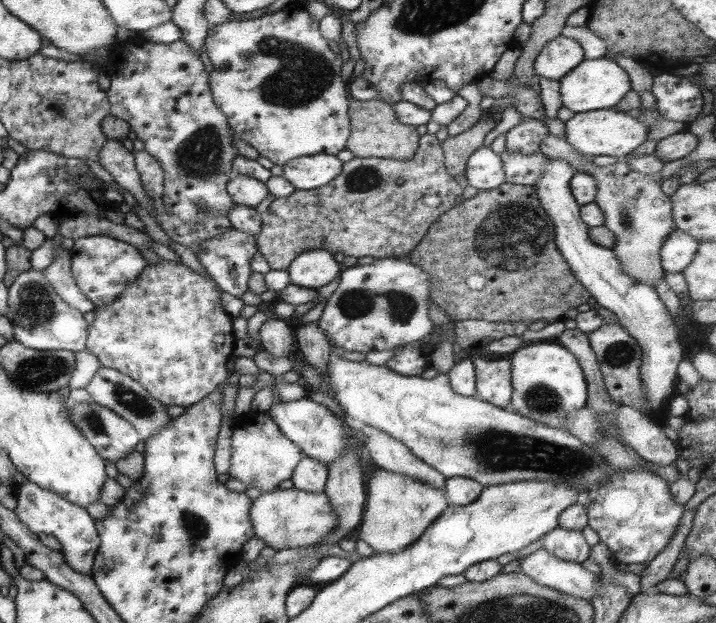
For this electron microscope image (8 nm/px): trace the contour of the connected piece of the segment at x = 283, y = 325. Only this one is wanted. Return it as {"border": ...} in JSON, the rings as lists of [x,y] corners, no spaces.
{"border":[[[270,318],[258,330],[261,350],[274,357],[287,357],[296,342],[292,326],[283,319]]]}

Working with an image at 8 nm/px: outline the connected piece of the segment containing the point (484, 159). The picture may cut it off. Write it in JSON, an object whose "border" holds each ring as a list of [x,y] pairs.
{"border":[[[484,146],[476,148],[466,158],[463,174],[466,184],[478,191],[491,190],[504,182],[499,155]]]}

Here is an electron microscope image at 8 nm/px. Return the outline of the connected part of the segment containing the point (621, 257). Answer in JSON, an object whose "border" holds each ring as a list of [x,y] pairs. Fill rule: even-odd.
{"border":[[[591,158],[586,162],[586,172],[596,182],[594,203],[602,212],[602,226],[615,238],[615,246],[611,252],[617,258],[620,270],[631,275],[637,282],[655,286],[663,277],[659,248],[663,240],[671,234],[671,230],[676,228],[671,214],[670,199],[659,189],[660,172],[639,174],[631,170],[623,159],[598,167],[591,162]]]}

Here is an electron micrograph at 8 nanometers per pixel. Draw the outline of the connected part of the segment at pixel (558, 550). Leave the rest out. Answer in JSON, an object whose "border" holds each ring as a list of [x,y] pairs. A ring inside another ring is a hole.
{"border":[[[555,527],[541,537],[542,547],[561,560],[580,564],[588,558],[590,546],[585,542],[582,531]]]}

